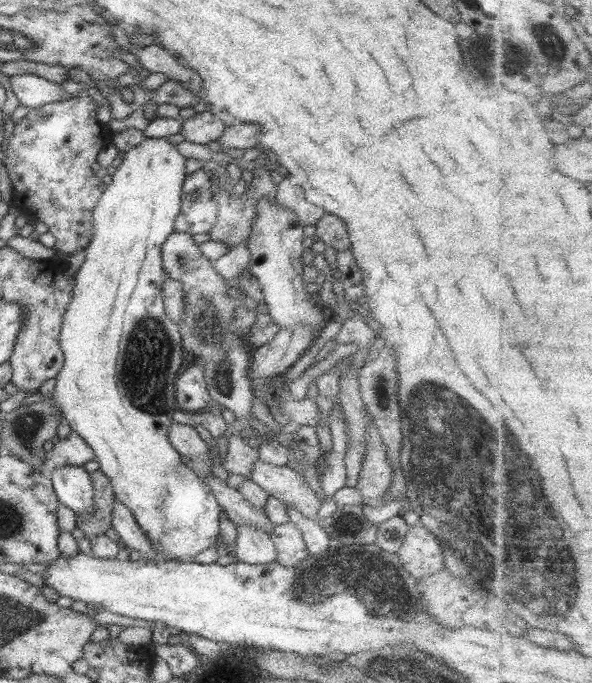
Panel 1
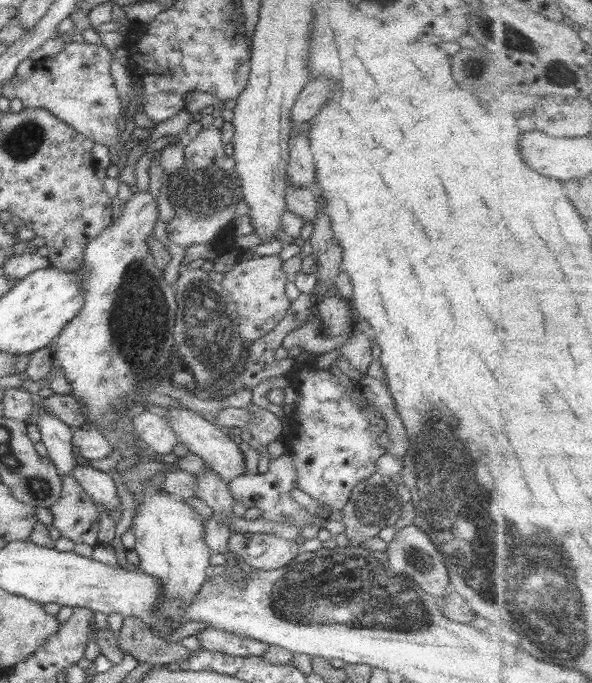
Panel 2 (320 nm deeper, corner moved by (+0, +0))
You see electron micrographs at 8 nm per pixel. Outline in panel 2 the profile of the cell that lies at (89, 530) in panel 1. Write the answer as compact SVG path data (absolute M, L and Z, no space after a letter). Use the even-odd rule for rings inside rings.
M63 474L60 480L60 496L48 508L52 516L52 526L60 532L61 537L74 544L86 544L92 548L97 546L98 514L94 502L71 475Z

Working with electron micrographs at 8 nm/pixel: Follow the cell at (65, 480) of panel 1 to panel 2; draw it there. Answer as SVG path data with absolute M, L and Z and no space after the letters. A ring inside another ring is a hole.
M45 408L33 412L35 425L41 435L41 443L47 450L46 458L50 460L58 474L71 475L77 466L72 456L71 436L73 429L66 426L59 418L49 414Z

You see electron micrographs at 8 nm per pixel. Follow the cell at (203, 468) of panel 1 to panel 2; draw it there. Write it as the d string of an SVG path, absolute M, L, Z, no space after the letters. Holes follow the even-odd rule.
M141 408L131 420L131 424L135 433L139 435L138 439L143 441L155 455L167 455L179 450L177 437L169 429L165 418L151 414L151 412Z

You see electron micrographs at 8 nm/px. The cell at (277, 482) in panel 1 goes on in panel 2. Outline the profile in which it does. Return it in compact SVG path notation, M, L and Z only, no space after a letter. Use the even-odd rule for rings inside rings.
M168 407L165 410L167 410L167 414L165 414L167 425L175 433L177 447L181 452L190 453L202 459L203 463L225 483L243 475L245 472L243 454L224 430L200 418L193 411Z

